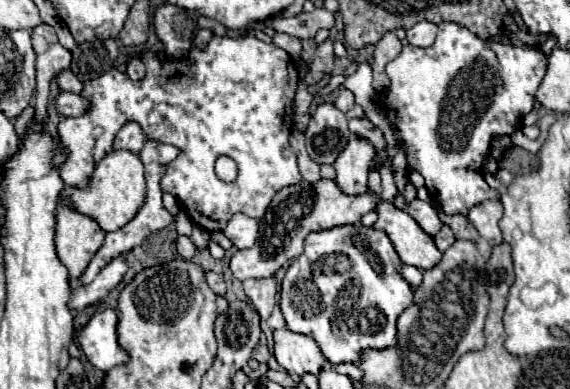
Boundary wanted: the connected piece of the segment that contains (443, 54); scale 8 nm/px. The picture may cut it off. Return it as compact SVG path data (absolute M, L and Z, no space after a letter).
M441 22L435 44L429 48L417 48L405 44L401 54L385 68L391 84L383 94L383 106L395 106L387 118L397 126L395 136L403 140L407 150L409 170L419 172L425 178L427 190L437 198L439 206L447 214L467 214L471 206L485 202L487 198L499 198L481 176L481 164L489 154L491 140L495 136L513 134L523 124L523 116L531 112L535 92L545 76L547 58L535 46L487 42L455 22Z

